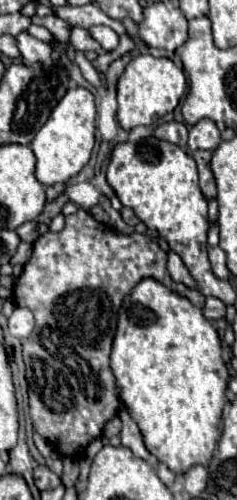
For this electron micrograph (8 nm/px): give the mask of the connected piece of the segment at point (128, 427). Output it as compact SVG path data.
M120 410L118 416L122 418L122 432L120 432L122 446L128 448L128 450L132 450L134 456L138 456L142 460L148 460L150 458L150 452L144 446L144 440L142 440L142 434L140 434L136 422L130 418L130 414L126 410Z

